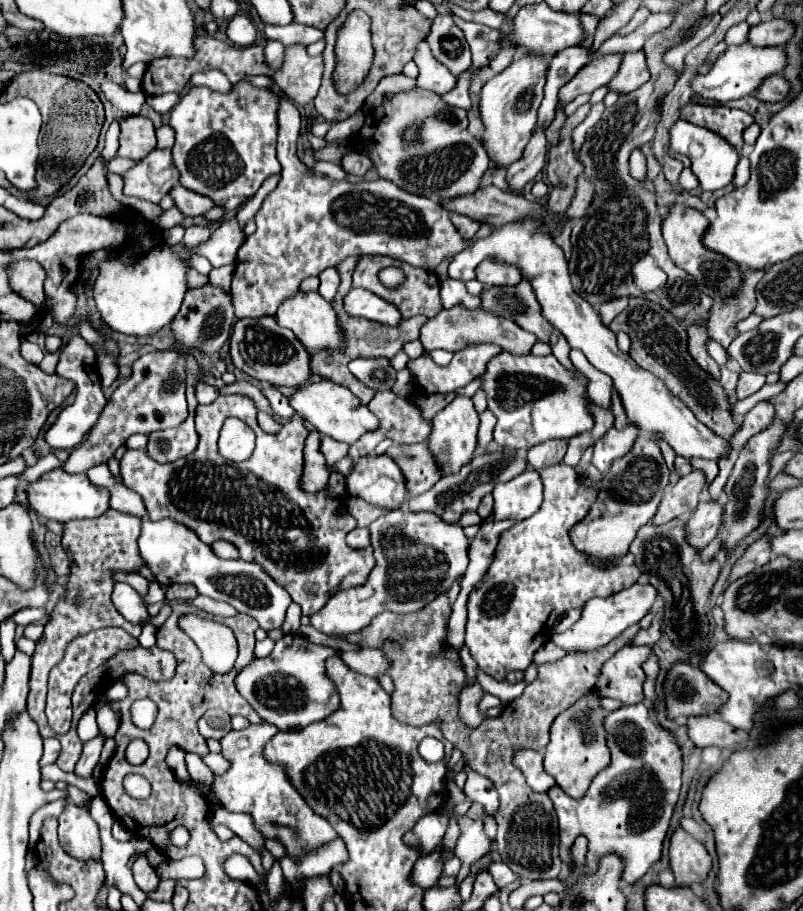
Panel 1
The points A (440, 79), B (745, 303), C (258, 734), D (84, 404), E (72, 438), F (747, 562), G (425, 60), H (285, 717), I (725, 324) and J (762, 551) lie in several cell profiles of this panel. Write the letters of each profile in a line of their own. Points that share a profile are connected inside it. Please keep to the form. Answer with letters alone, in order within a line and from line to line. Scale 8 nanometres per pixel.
A G
B I
C
D E
F J
H

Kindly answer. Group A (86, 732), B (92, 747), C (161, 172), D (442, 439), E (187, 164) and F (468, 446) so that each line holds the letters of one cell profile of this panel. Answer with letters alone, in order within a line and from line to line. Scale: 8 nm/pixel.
A
B
C
D F
E

